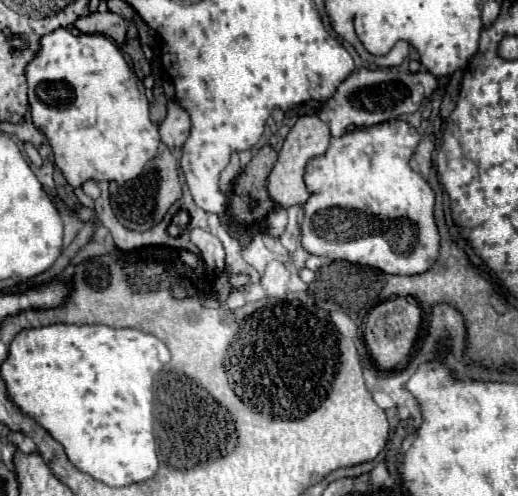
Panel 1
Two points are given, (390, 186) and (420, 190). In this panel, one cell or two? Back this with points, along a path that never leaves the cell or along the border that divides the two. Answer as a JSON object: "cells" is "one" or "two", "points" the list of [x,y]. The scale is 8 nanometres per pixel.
{"cells":"one","points":[[408,186]]}

